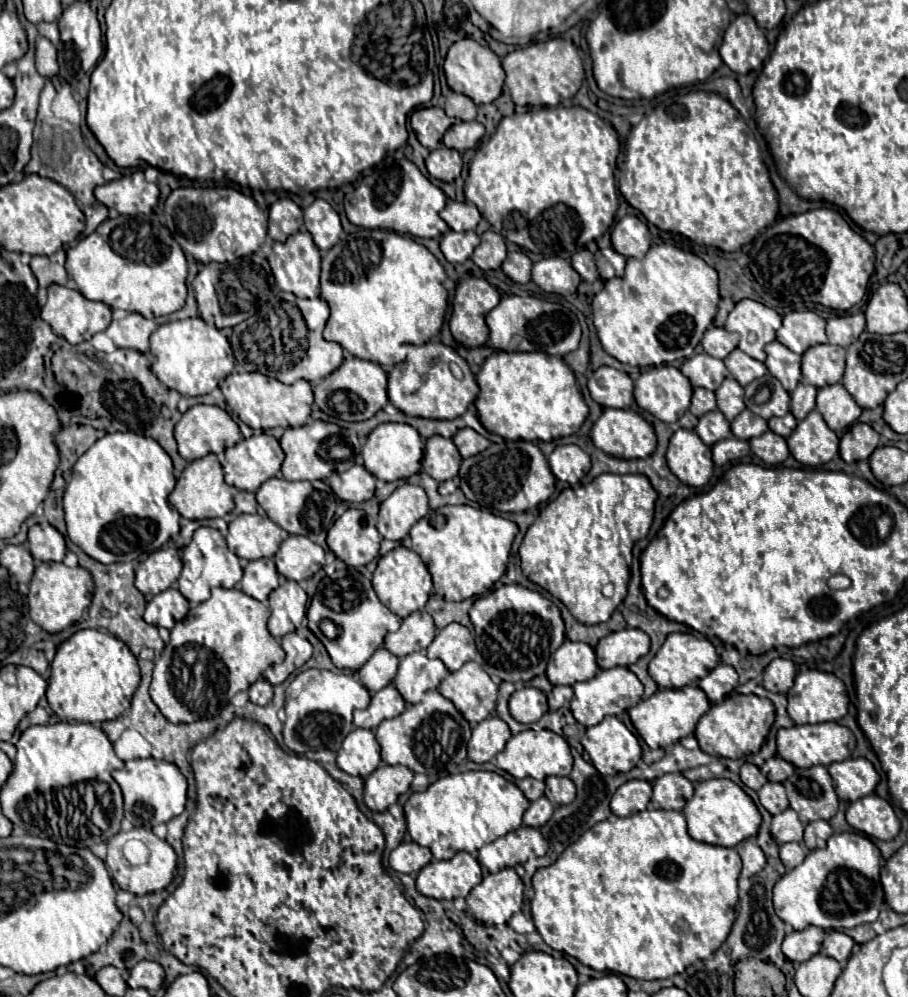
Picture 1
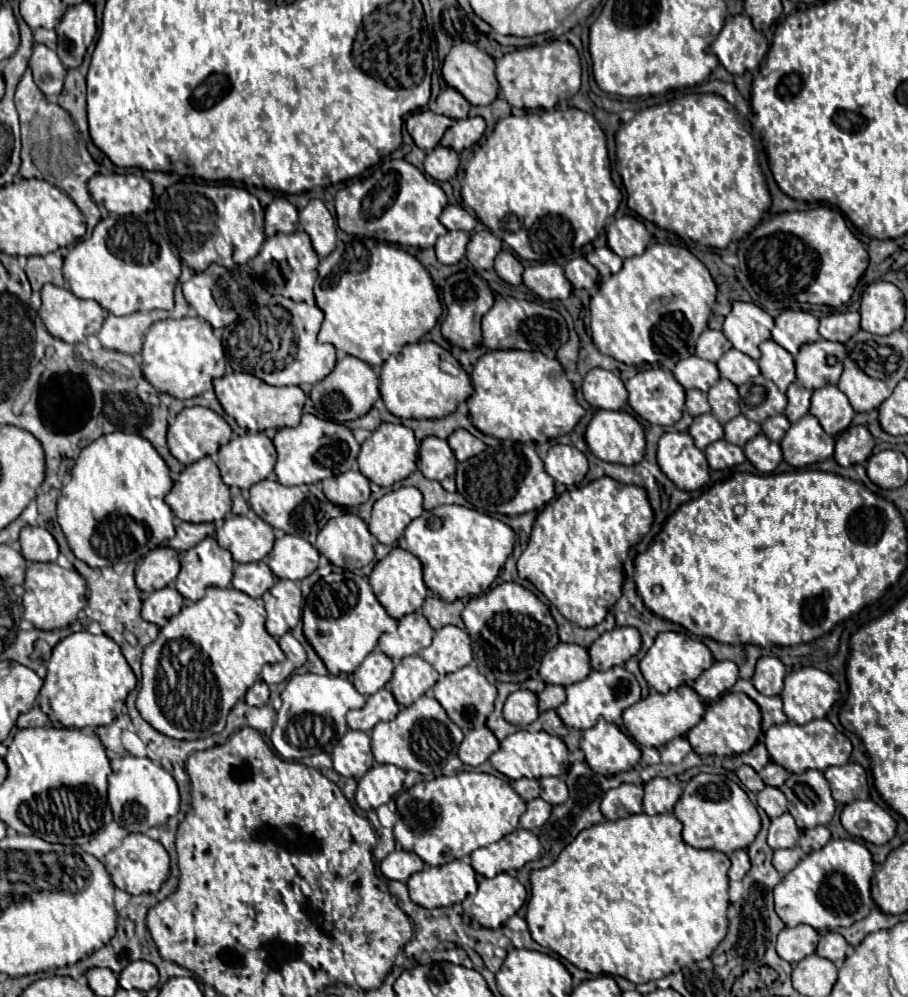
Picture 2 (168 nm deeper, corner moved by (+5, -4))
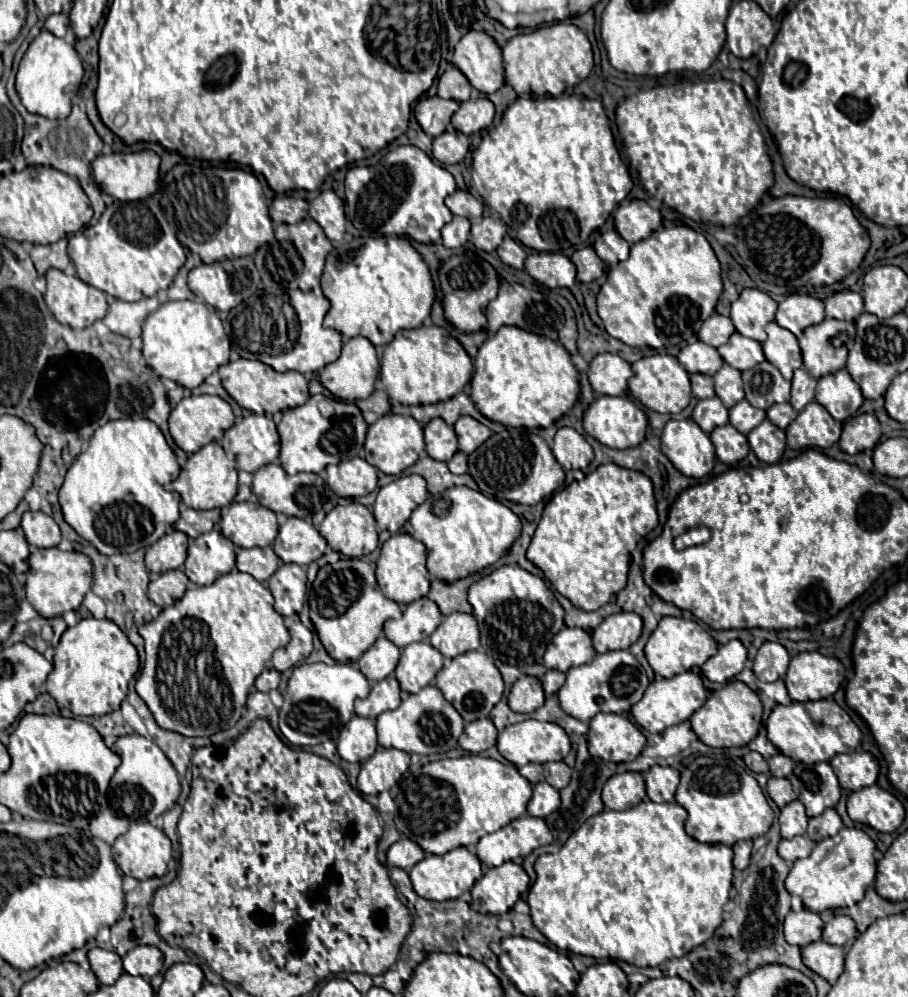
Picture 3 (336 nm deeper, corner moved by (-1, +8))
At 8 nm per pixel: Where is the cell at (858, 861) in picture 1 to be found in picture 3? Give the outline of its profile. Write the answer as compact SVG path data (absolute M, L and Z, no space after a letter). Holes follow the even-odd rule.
M841 828L835 838L825 838L817 842L813 852L807 858L799 858L785 886L789 894L797 894L803 898L805 908L813 912L823 912L827 908L843 908L853 906L863 900L867 886L875 880L875 842L859 828Z

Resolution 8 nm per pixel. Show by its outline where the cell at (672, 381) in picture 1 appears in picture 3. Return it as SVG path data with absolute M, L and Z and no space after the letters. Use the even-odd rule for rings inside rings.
M655 354L633 362L633 376L629 378L629 390L645 408L661 414L679 414L683 408L689 406L691 400L689 374L679 364L679 360L669 354Z

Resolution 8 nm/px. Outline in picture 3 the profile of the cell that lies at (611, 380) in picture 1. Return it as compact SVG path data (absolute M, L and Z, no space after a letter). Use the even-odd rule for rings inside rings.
M597 354L589 364L589 382L597 396L627 394L627 380L631 378L631 364L617 354Z

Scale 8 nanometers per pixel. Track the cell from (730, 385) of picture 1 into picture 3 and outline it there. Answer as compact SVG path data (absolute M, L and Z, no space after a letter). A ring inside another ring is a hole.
M723 364L715 376L715 394L721 398L721 402L731 408L739 400L743 400L743 382L741 382L741 372L731 368L729 364Z

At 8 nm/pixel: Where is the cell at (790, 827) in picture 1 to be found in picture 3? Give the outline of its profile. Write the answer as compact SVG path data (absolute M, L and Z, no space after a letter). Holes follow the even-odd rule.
M795 800L795 802L787 804L785 808L781 808L779 828L781 828L783 838L793 838L793 836L799 836L807 830L805 806L799 800Z

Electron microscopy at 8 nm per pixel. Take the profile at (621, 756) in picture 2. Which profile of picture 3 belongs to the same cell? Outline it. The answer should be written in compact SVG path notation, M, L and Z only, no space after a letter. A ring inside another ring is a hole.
M599 712L589 722L589 754L607 762L633 762L645 748L643 732L621 714Z

